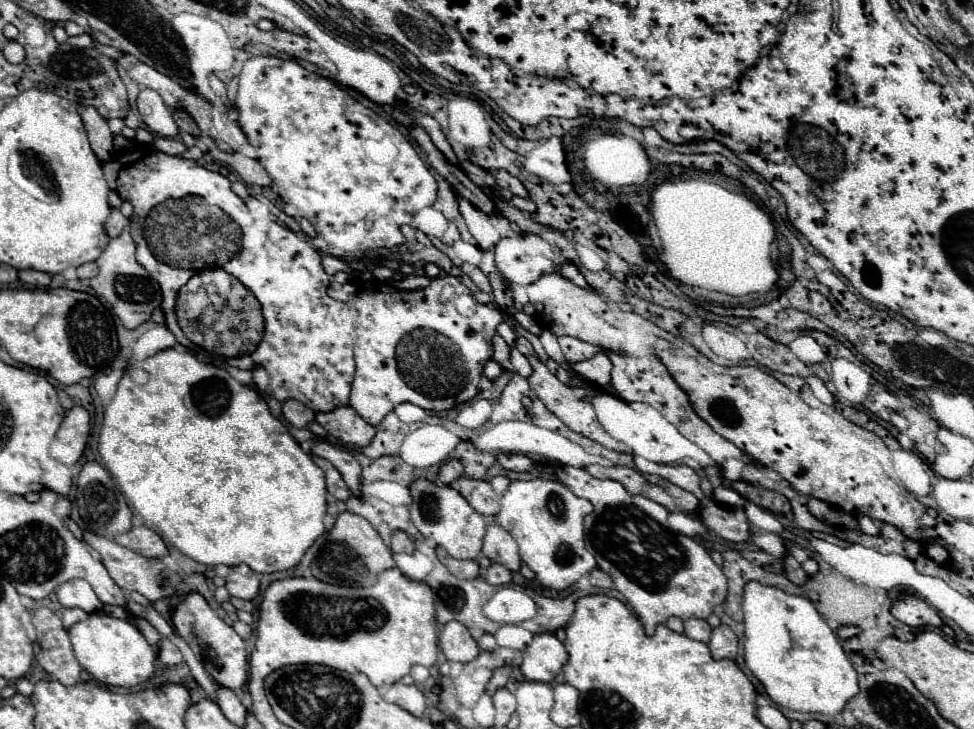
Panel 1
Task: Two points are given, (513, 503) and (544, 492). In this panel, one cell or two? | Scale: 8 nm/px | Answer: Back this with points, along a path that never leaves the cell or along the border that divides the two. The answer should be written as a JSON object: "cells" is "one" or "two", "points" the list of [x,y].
{"cells":"one","points":[[529,501]]}

